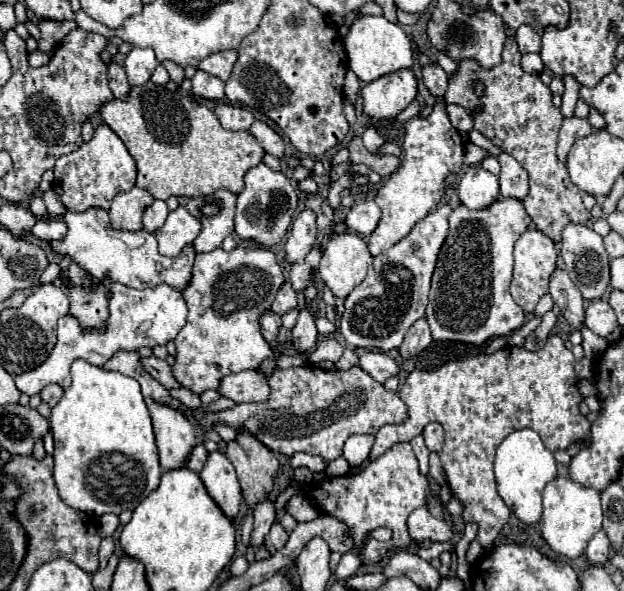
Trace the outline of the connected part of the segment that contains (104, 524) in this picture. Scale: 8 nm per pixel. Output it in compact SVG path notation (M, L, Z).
M104 514L104 516L100 516L98 518L98 532L100 532L100 536L104 538L104 536L112 536L114 534L114 530L118 528L118 516L116 514Z

